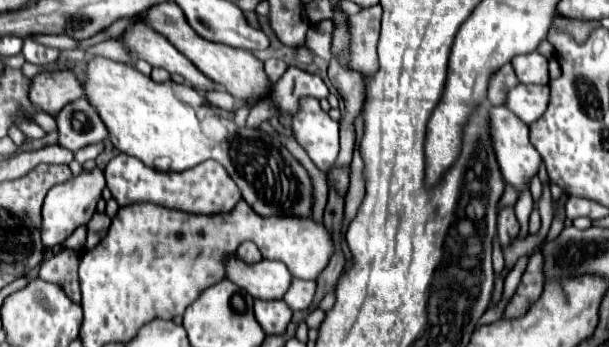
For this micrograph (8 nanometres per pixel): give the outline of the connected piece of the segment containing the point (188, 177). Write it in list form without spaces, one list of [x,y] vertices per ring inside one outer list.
[[[120,153],[106,165],[104,177],[112,197],[118,201],[120,207],[130,205],[134,201],[150,201],[194,213],[224,213],[230,211],[242,199],[232,177],[216,161],[204,161],[194,169],[182,173],[162,173],[142,165],[142,161],[138,161],[136,157]]]

